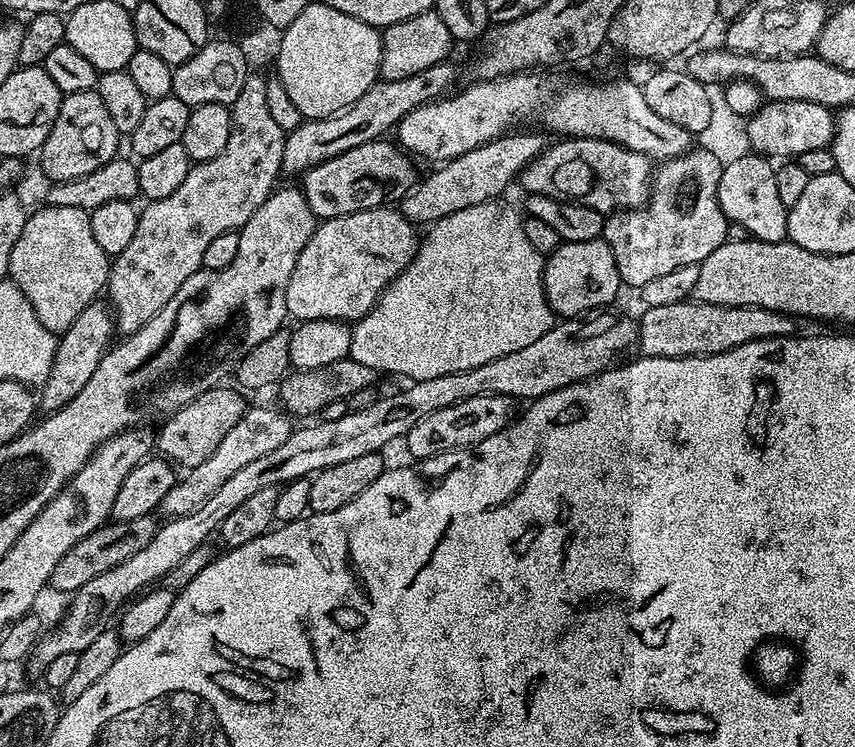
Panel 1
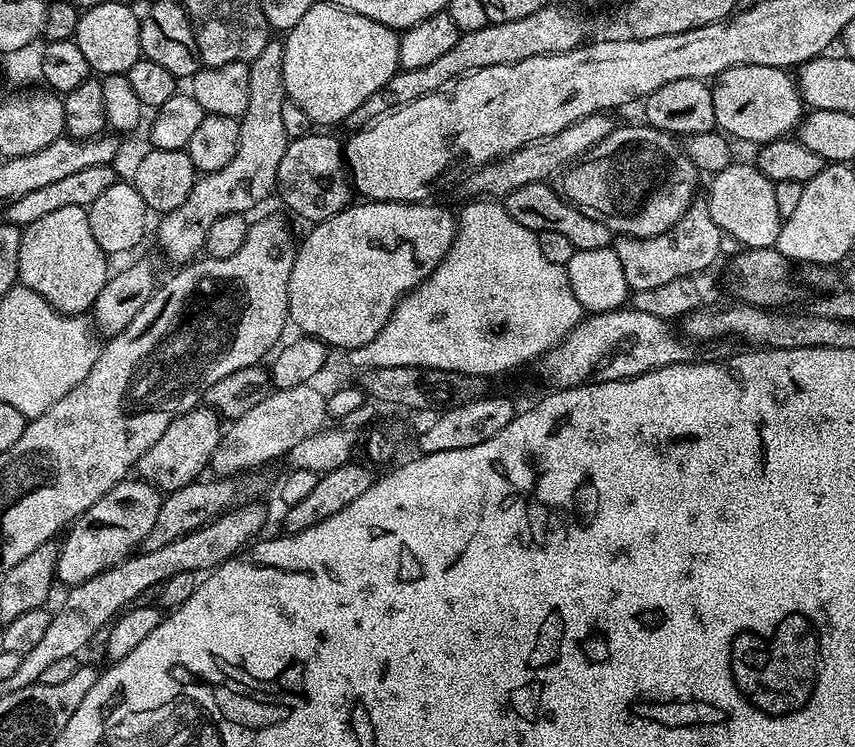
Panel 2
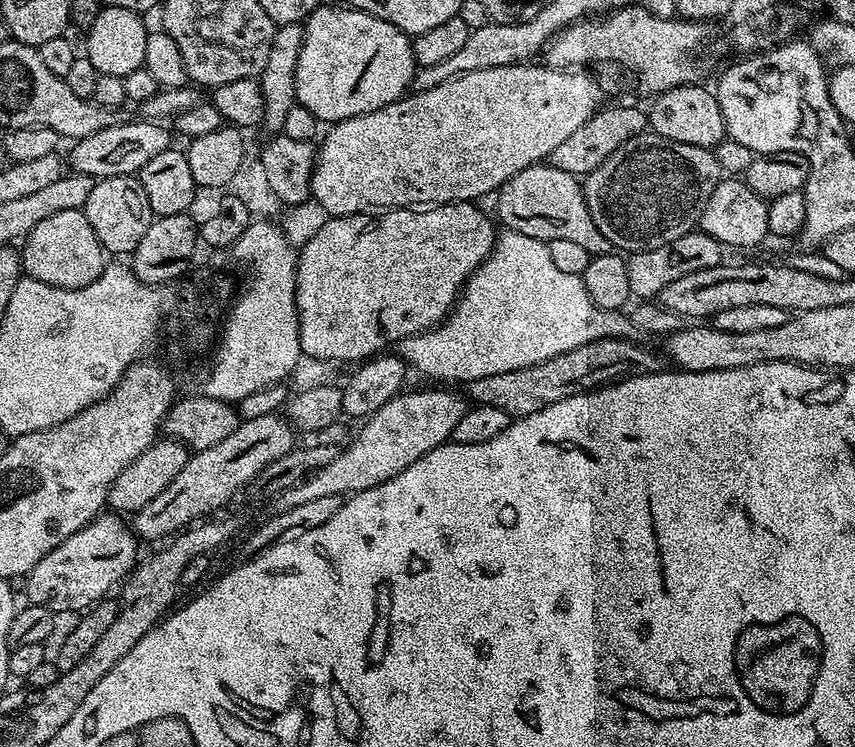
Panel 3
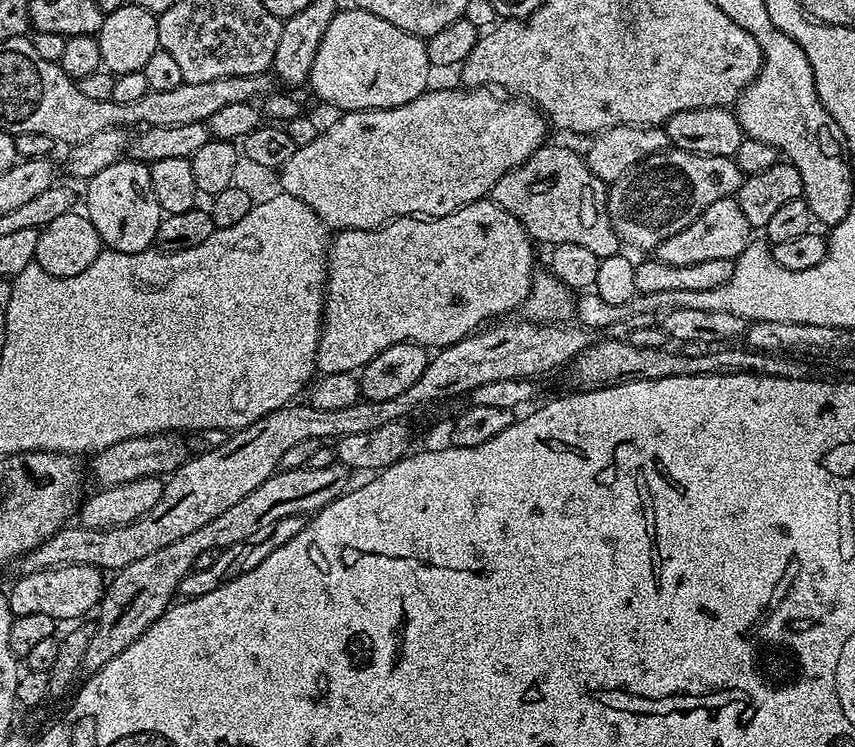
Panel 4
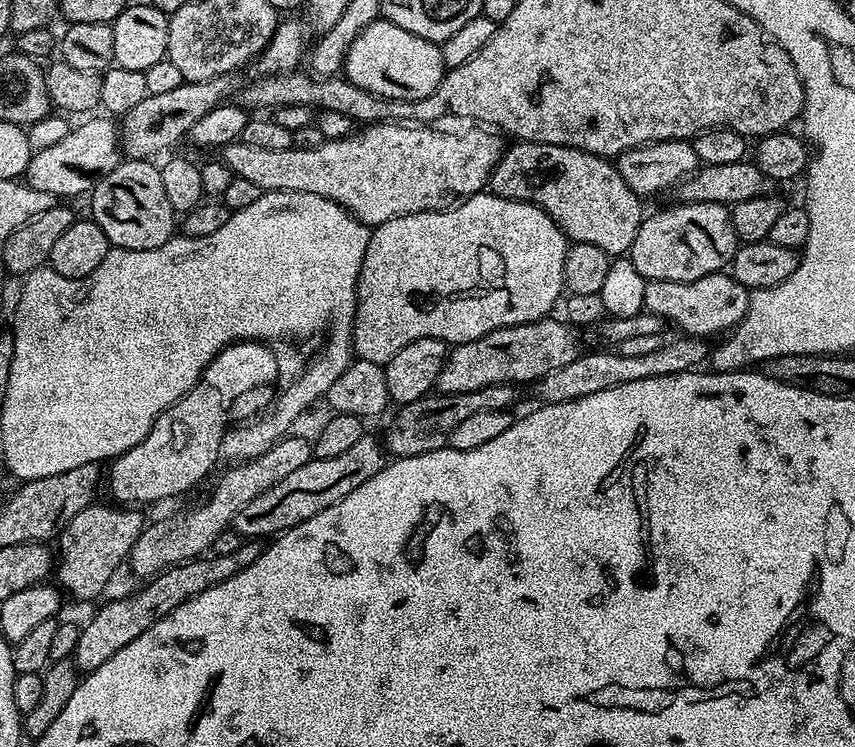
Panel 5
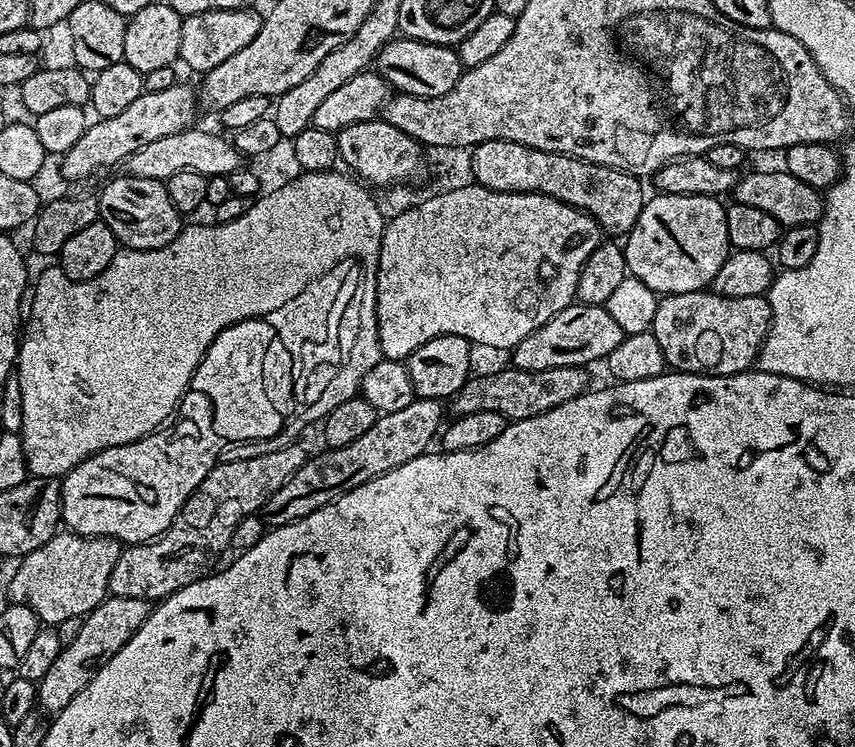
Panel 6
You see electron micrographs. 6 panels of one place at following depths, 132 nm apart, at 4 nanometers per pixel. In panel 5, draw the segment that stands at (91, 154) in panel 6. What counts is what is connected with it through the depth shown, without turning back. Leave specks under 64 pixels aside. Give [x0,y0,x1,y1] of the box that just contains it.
[26,118,122,198]

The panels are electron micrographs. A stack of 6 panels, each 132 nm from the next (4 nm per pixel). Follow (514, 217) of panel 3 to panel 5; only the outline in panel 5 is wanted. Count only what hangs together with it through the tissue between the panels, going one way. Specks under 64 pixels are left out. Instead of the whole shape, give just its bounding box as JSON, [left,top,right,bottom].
[490,142,642,257]

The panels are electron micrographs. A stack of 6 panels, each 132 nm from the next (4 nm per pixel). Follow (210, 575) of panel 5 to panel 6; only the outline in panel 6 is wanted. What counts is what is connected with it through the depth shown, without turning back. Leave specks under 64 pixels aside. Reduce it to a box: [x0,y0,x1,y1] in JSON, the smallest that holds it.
[36,595,149,714]

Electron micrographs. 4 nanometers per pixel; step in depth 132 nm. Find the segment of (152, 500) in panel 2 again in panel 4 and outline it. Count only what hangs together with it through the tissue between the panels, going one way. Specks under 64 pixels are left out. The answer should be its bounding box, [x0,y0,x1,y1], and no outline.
[6,564,106,622]

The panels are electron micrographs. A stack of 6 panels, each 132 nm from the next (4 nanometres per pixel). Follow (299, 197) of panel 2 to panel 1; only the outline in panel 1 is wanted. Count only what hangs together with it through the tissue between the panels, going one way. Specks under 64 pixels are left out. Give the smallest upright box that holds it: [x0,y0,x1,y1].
[302,138,417,221]

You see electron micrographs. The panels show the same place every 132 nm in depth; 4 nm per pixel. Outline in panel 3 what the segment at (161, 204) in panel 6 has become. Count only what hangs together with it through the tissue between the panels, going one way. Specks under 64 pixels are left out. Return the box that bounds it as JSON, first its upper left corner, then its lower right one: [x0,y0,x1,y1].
[82,176,153,254]

